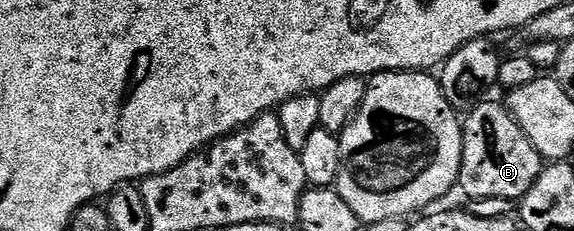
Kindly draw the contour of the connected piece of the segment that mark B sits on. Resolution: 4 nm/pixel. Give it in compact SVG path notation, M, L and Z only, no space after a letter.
M481 102L467 113L463 121L462 166L460 167L459 191L468 195L469 201L482 199L510 199L519 202L534 186L540 172L546 166L543 156L534 150L530 138L518 126L511 112L503 103Z

